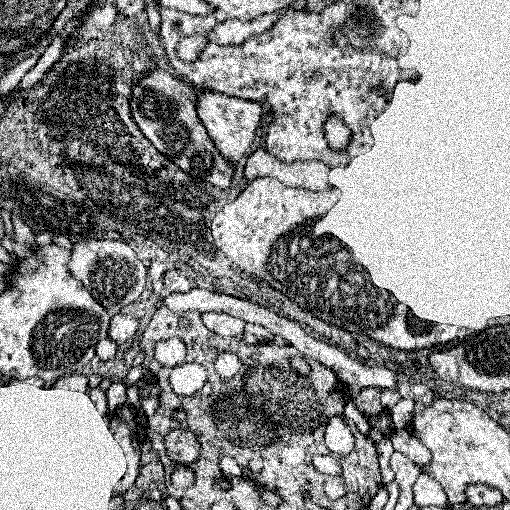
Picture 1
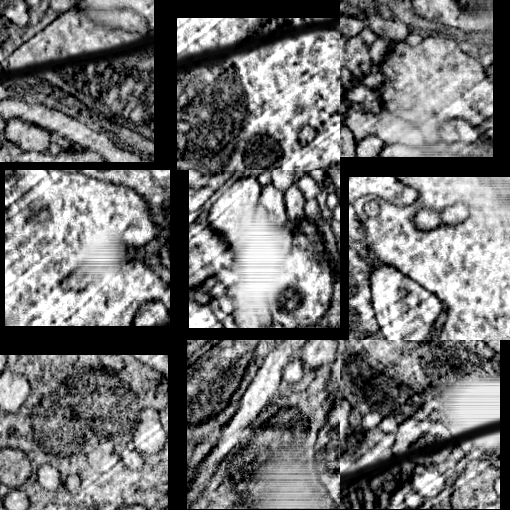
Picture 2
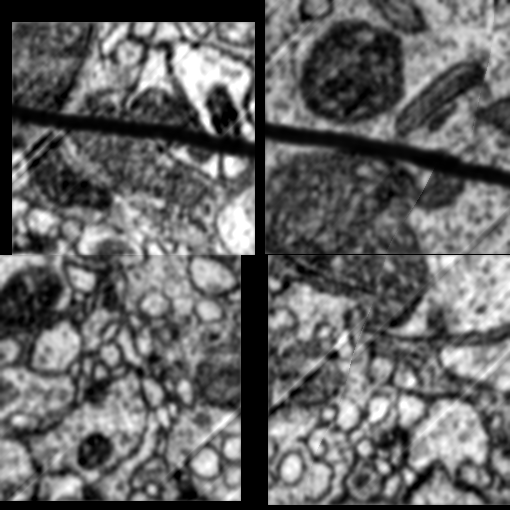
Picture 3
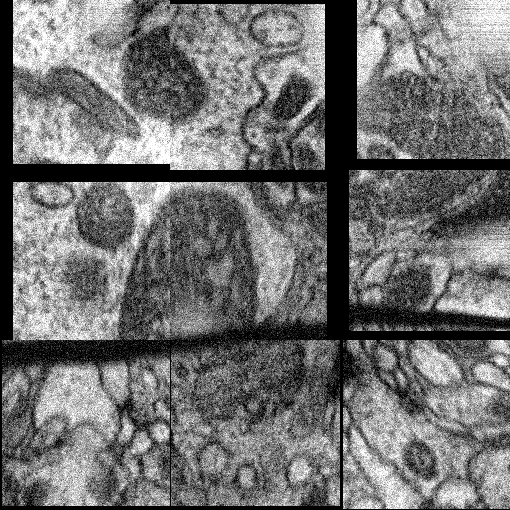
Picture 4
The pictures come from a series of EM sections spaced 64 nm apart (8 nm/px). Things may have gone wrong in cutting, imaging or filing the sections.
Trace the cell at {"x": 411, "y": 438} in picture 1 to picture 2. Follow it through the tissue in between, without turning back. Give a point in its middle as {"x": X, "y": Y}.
{"x": 375, "y": 80}

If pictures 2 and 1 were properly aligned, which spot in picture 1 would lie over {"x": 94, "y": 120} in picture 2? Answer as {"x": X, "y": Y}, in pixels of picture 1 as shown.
{"x": 289, "y": 311}

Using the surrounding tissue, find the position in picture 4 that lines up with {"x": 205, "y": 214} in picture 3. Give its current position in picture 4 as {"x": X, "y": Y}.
{"x": 308, "y": 240}

